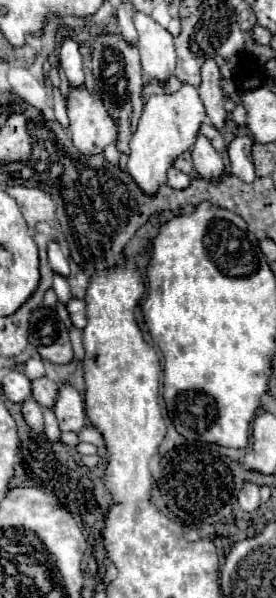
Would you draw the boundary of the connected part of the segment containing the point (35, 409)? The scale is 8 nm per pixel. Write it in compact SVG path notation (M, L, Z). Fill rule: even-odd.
M28 398L28 400L22 404L22 414L24 414L24 420L28 422L28 426L30 426L34 432L44 432L42 408L40 408L40 404L38 404L34 398Z

